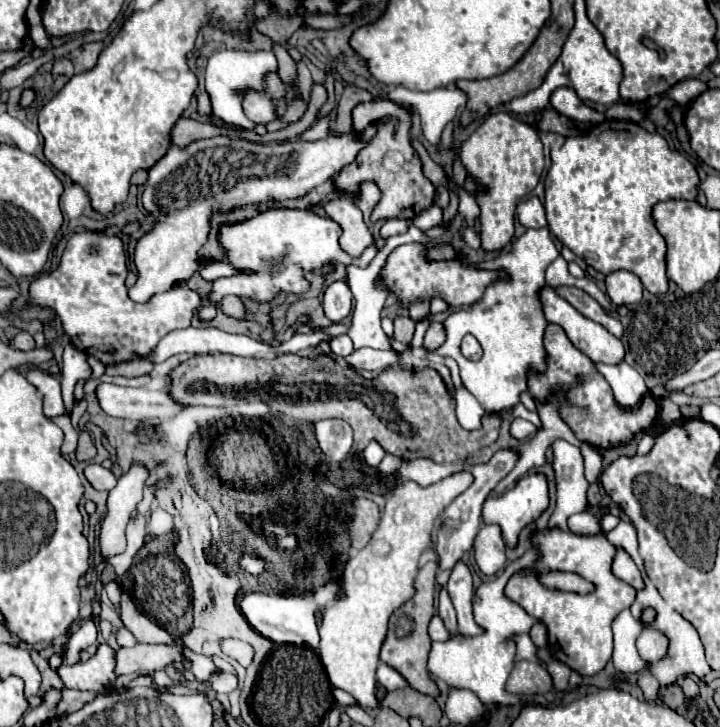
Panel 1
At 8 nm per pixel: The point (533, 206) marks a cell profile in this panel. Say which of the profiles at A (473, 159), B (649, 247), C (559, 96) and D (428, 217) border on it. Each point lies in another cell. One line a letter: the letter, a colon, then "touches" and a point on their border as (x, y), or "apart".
A: touches (519, 201)
B: touches (545, 214)
C: apart
D: apart

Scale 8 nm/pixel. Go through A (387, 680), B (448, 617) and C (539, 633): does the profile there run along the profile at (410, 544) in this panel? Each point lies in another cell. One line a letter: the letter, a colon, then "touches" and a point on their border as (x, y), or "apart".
A: touches (375, 674)
B: apart
C: apart

